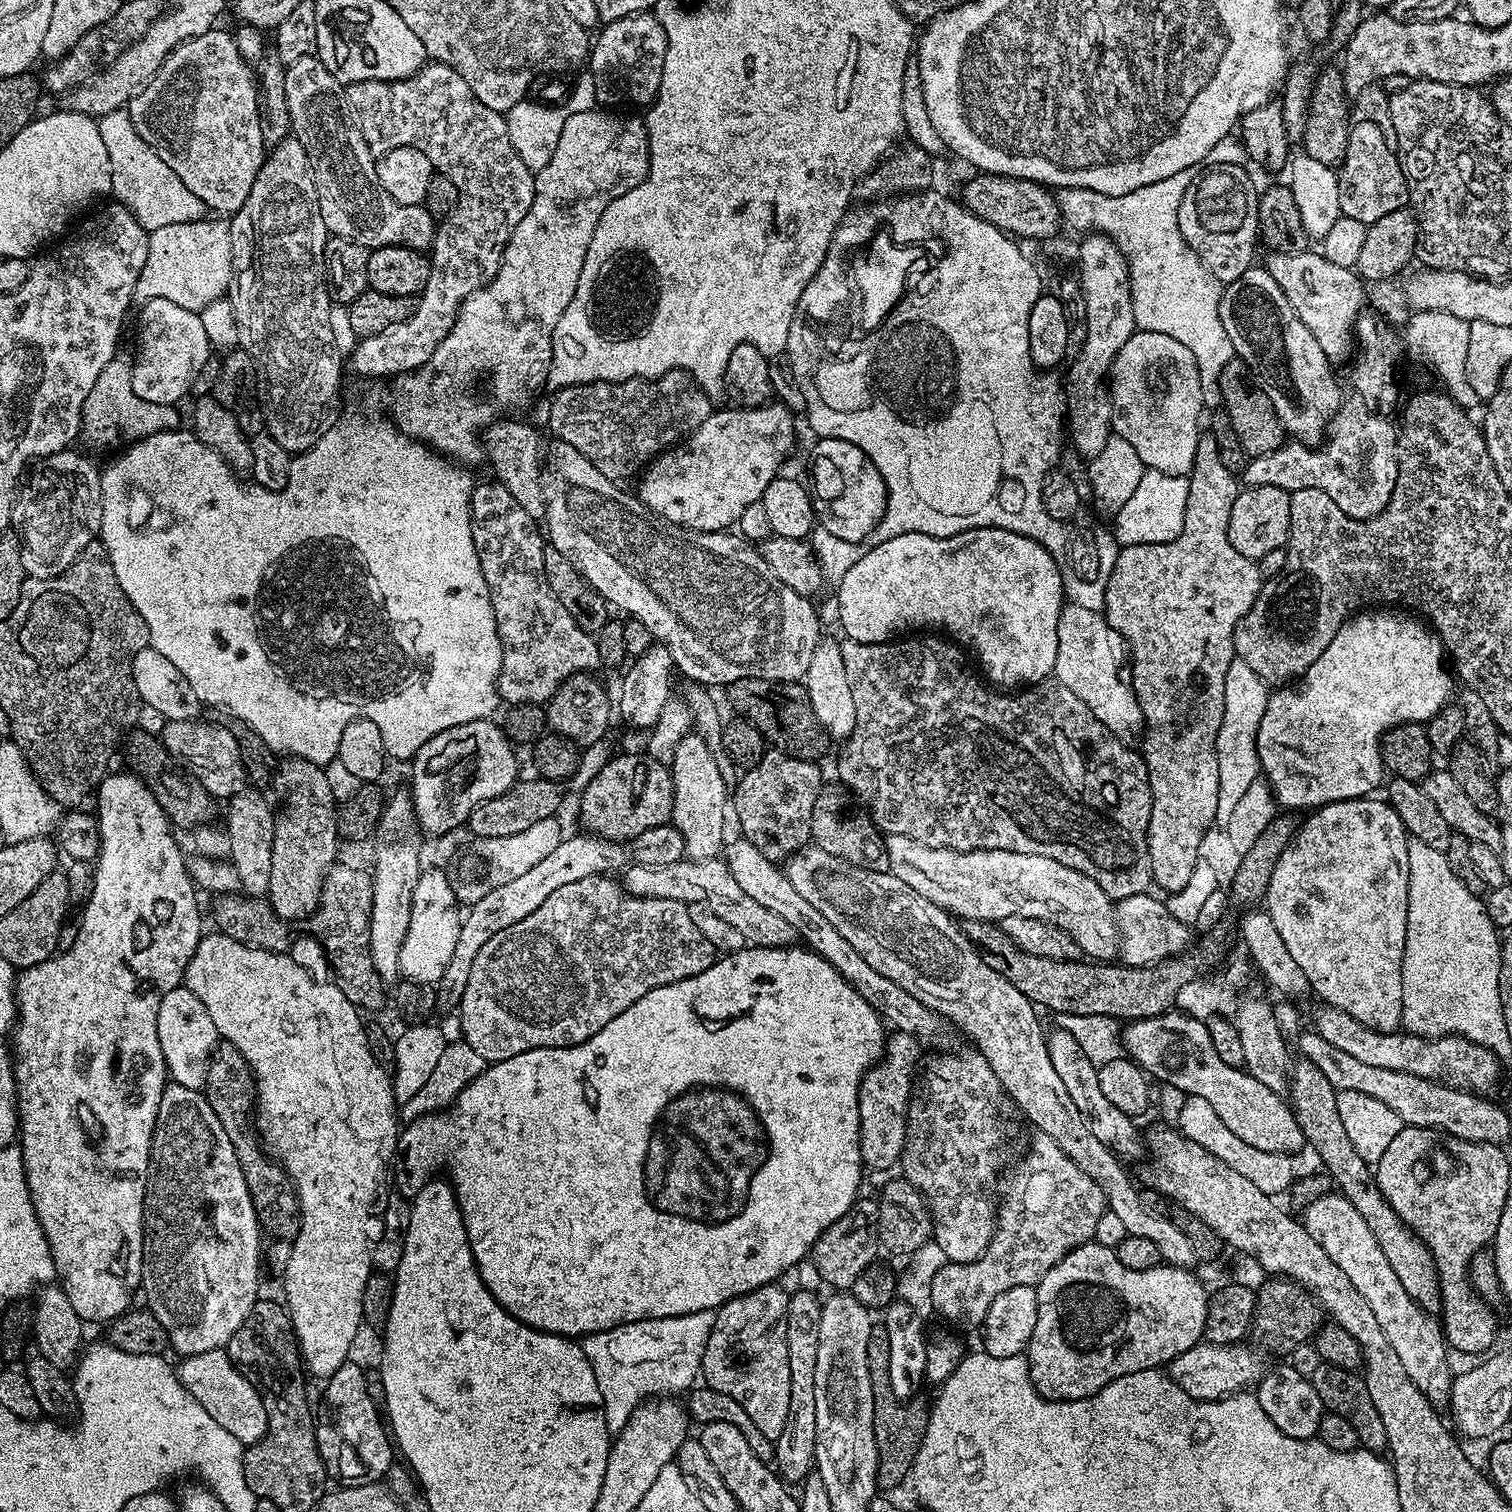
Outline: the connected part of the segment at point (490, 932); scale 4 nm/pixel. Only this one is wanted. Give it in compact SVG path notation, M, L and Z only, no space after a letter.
M591 834L583 835L572 836L569 840L568 837L561 839L560 844L554 846L554 850L550 850L550 854L546 854L546 858L542 858L542 862L538 862L538 866L530 866L530 870L526 870L526 874L518 874L518 878L510 878L506 882L489 887L484 896L478 898L469 907L472 908L469 912L467 909L460 926L458 943L454 945L454 955L450 958L450 966L446 966L446 974L438 985L438 1004L441 1009L455 1009L459 1005L462 994L466 990L466 982L470 978L470 966L474 962L474 958L478 958L478 950L482 950L482 946L486 946L486 942L490 942L490 938L494 938L494 934L498 934L506 926L514 926L514 922L527 918L530 914L534 914L534 910L538 910L538 906L542 906L542 902L546 902L546 898L550 898L550 894L554 894L554 890L558 890L562 886L570 886L570 882L579 882L581 878L603 874L620 874L629 867L630 848L627 843L607 840Z

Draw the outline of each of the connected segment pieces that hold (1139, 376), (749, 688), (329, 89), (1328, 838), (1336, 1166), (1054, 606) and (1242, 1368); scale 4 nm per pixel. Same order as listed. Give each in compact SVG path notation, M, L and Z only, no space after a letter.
M1137 330L1114 358L1110 391L1114 432L1134 446L1145 469L1188 476L1202 435L1200 412L1205 411L1194 354L1170 334Z
M749 678L727 685L728 700L737 717L748 720L772 746L783 746L801 760L823 761L828 752L830 737L810 706L808 692L800 682L777 682Z
M311 55L298 58L298 62L287 65L282 91L286 101L286 115L292 123L291 131L298 142L302 142L302 150L306 150L306 158L310 162L316 201L322 210L322 222L326 222L329 233L340 240L353 240L369 246L401 244L404 248L431 249L437 221L423 204L402 206L384 192L384 187L378 182L374 153L368 149L368 143L362 138L349 113L345 85L338 83L334 74L322 66L319 58Z
M1361 798L1359 800L1339 800L1323 804L1315 809L1308 821L1297 827L1295 836L1289 840L1286 850L1278 858L1274 870L1270 874L1270 886L1264 895L1263 903L1270 918L1274 918L1274 927L1282 934L1282 942L1286 942L1286 950L1298 966L1306 973L1309 989L1321 996L1323 1003L1330 1008L1346 1010L1350 1018L1358 1018L1362 1026L1375 1032L1394 1032L1401 1027L1402 1018L1402 958L1406 946L1406 914L1408 913L1408 887L1410 886L1410 862L1408 861L1409 834L1404 828L1402 818L1393 810L1391 804L1383 799Z
M1301 1059L1299 1063L1297 1068L1295 1065L1291 1069L1286 1096L1307 1147L1312 1147L1320 1155L1320 1160L1324 1163L1321 1164L1323 1171L1332 1176L1339 1194L1348 1199L1350 1205L1362 1214L1363 1221L1370 1226L1370 1231L1378 1240L1390 1266L1394 1266L1398 1280L1402 1282L1402 1286L1406 1286L1406 1294L1410 1294L1410 1298L1414 1298L1414 1302L1418 1302L1425 1312L1439 1313L1440 1283L1430 1250L1413 1234L1412 1229L1406 1226L1406 1222L1402 1222L1402 1218L1394 1214L1390 1202L1386 1202L1382 1190L1376 1184L1370 1164L1363 1160L1350 1142L1344 1123L1338 1116L1337 1088L1326 1078L1326 1074L1322 1074L1322 1070L1318 1070L1318 1066L1306 1059Z
M971 528L953 536L898 534L886 542L869 547L864 556L858 558L858 562L854 562L854 566L850 566L850 570L846 570L846 574L840 579L838 585L840 593L836 596L836 604L840 607L840 624L844 627L843 635L847 639L858 642L882 644L891 641L897 634L907 633L904 632L907 628L916 628L912 630L940 630L936 628L945 628L949 632L947 635L961 649L967 650L969 653L972 651L984 663L984 668L988 671L989 676L987 679L993 685L1001 684L1001 686L996 686L1004 690L1016 690L1021 686L1039 684L1047 681L1053 675L1058 658L1058 618L1060 617L1060 609L1066 603L1064 595L1065 573L1060 572L1056 560L1057 557L1049 552L1045 545L1034 542L1030 536L1014 534L1010 530L1002 530L1001 528Z
M1201 1342L1190 1346L1186 1354L1178 1354L1166 1366L1166 1374L1179 1388L1186 1390L1190 1398L1195 1400L1224 1400L1238 1392L1251 1389L1259 1384L1266 1371L1266 1359L1263 1351L1249 1346L1247 1343L1239 1344L1210 1344Z

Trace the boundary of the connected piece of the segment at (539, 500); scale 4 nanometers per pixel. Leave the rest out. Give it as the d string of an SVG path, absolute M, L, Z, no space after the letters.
M501 418L495 424L489 424L482 436L482 444L486 449L486 460L492 463L495 479L514 499L538 522L545 519L544 482L542 479L542 448L540 452L540 436L528 424L519 424L516 418Z

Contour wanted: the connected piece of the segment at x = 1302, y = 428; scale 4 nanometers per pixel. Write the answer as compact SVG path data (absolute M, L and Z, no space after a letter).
M1250 267L1246 274L1242 274L1242 278L1223 285L1218 314L1222 318L1222 326L1226 326L1233 353L1248 367L1252 379L1264 391L1266 398L1270 398L1285 433L1301 444L1311 445L1319 441L1329 427L1330 417L1342 403L1342 391L1332 376L1332 364L1328 356L1319 346L1313 332L1298 318L1267 267Z

